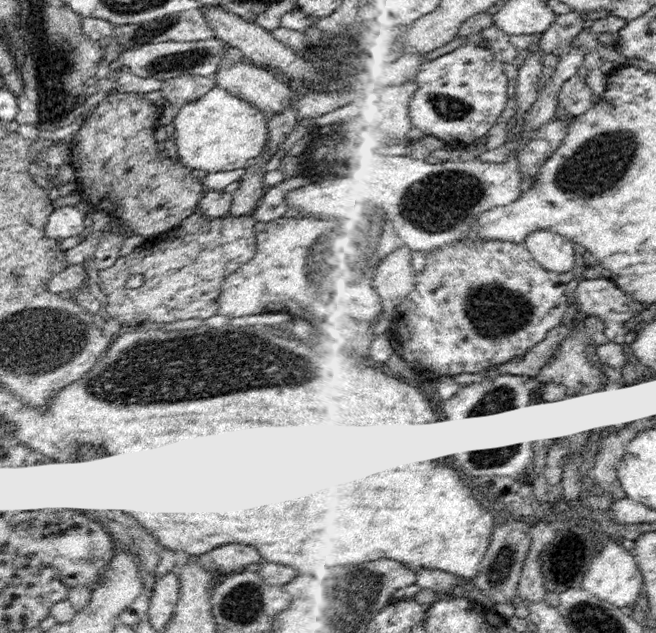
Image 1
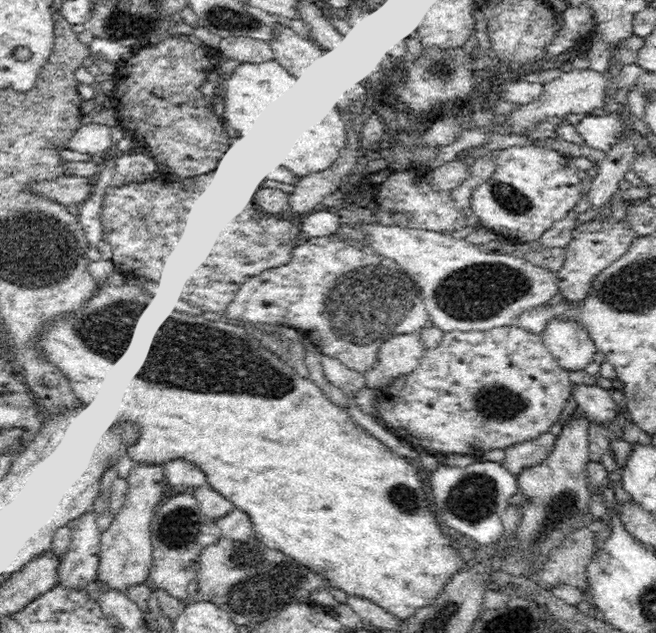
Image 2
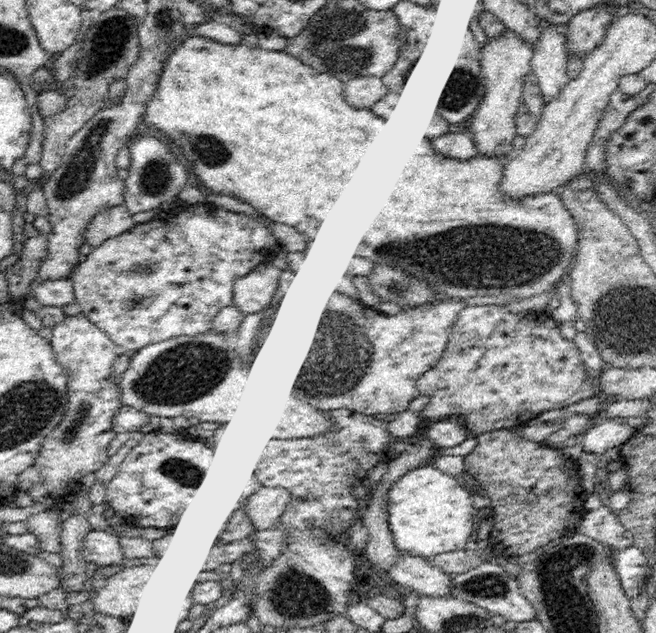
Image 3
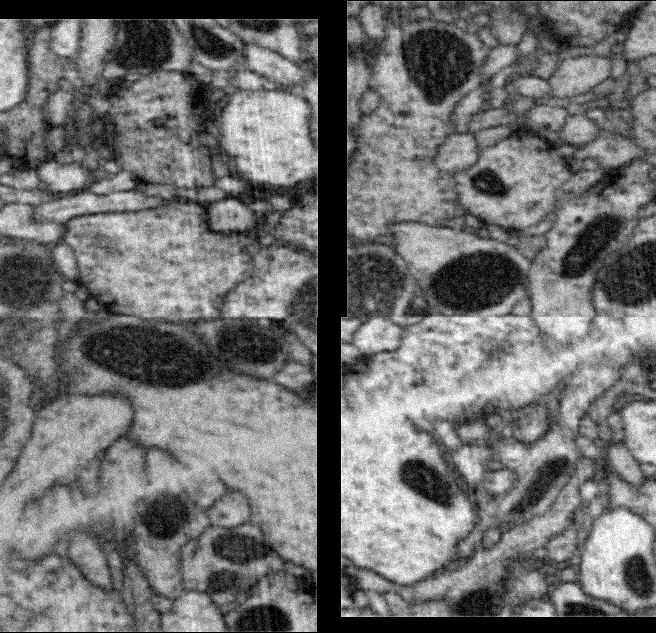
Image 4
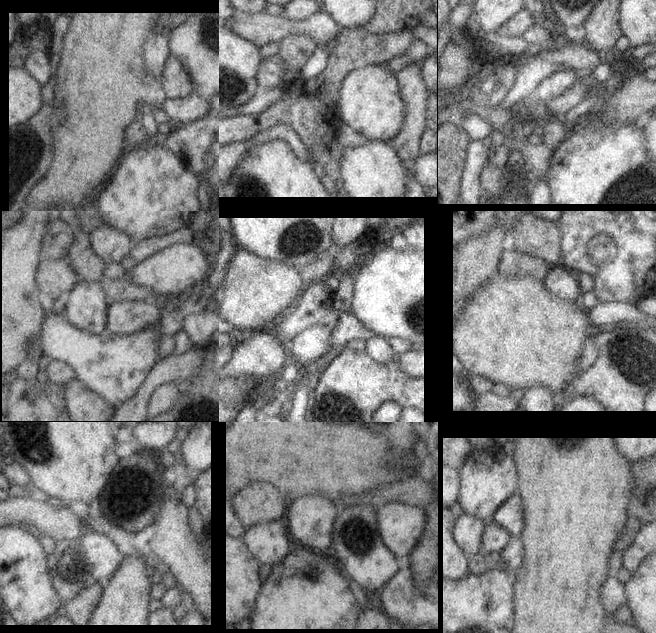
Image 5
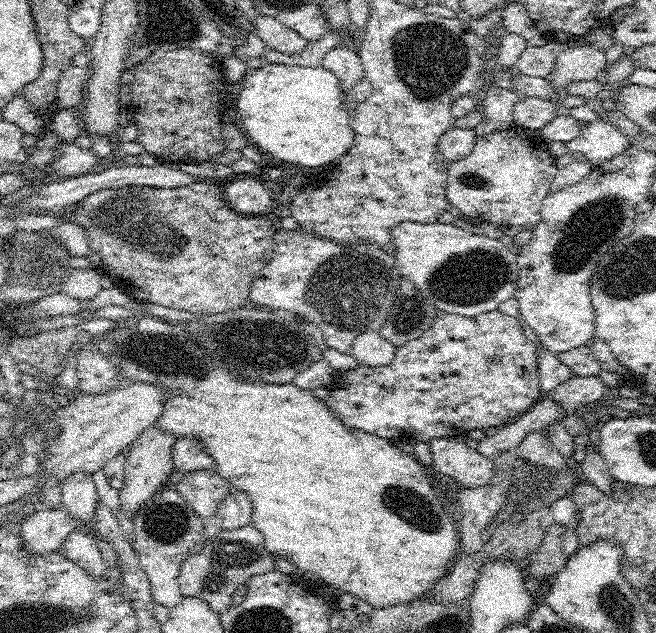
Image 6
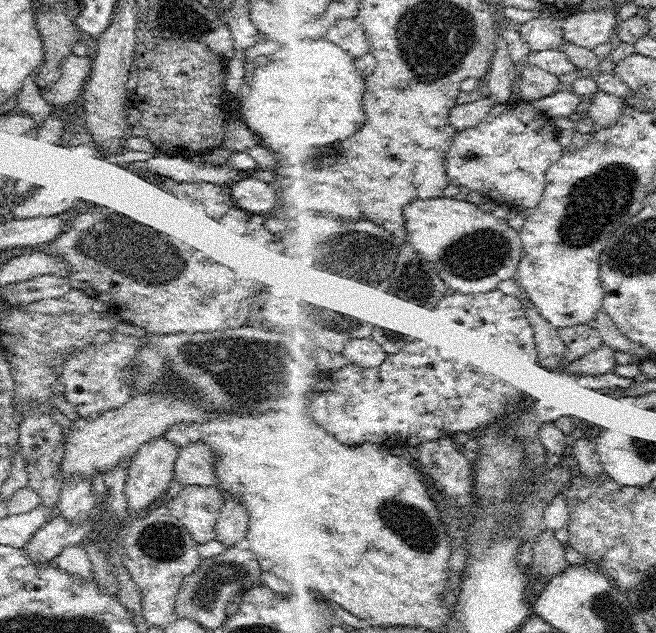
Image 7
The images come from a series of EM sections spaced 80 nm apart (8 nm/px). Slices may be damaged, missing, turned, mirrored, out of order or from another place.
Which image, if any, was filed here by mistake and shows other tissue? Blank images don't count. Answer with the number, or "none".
5

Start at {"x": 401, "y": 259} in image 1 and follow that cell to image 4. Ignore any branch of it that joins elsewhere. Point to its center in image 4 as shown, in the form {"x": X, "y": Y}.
{"x": 380, "y": 334}

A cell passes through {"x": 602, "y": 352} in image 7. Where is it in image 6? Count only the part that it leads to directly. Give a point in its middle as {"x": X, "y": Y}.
{"x": 574, "y": 394}

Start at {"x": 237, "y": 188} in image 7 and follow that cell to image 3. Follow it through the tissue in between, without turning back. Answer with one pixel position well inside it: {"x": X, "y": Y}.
{"x": 449, "y": 432}

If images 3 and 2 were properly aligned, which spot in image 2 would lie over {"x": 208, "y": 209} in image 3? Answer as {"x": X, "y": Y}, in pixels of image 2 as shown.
{"x": 425, "y": 448}

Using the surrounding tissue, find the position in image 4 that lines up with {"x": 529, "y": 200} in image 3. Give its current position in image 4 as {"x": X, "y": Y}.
{"x": 97, "y": 398}

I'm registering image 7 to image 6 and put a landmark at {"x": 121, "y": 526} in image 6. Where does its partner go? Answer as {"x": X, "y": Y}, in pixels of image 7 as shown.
{"x": 118, "y": 545}

